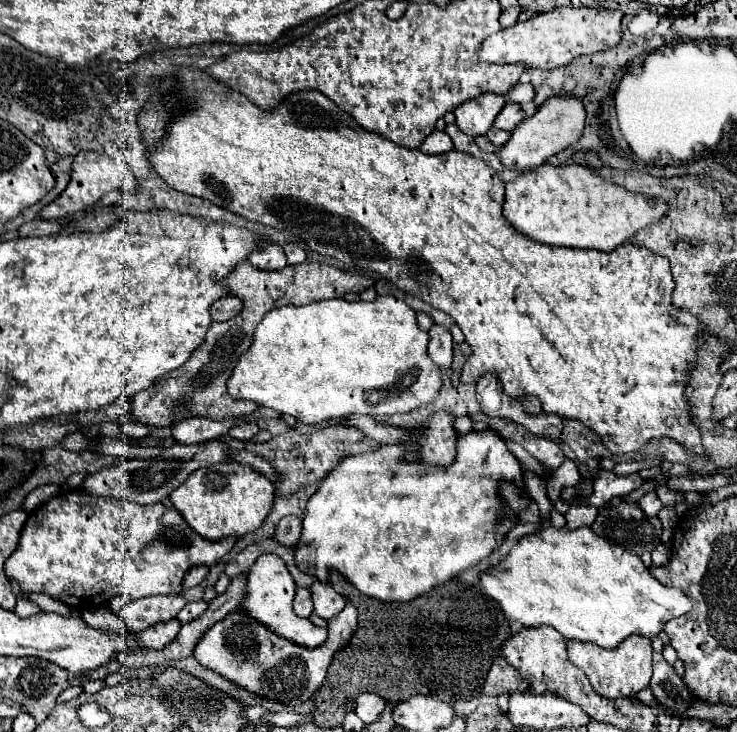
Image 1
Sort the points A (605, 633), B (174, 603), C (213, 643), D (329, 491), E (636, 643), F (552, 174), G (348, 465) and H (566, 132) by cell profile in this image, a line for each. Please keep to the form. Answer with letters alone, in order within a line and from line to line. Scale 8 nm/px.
A
B
C
D G
E
F
H

